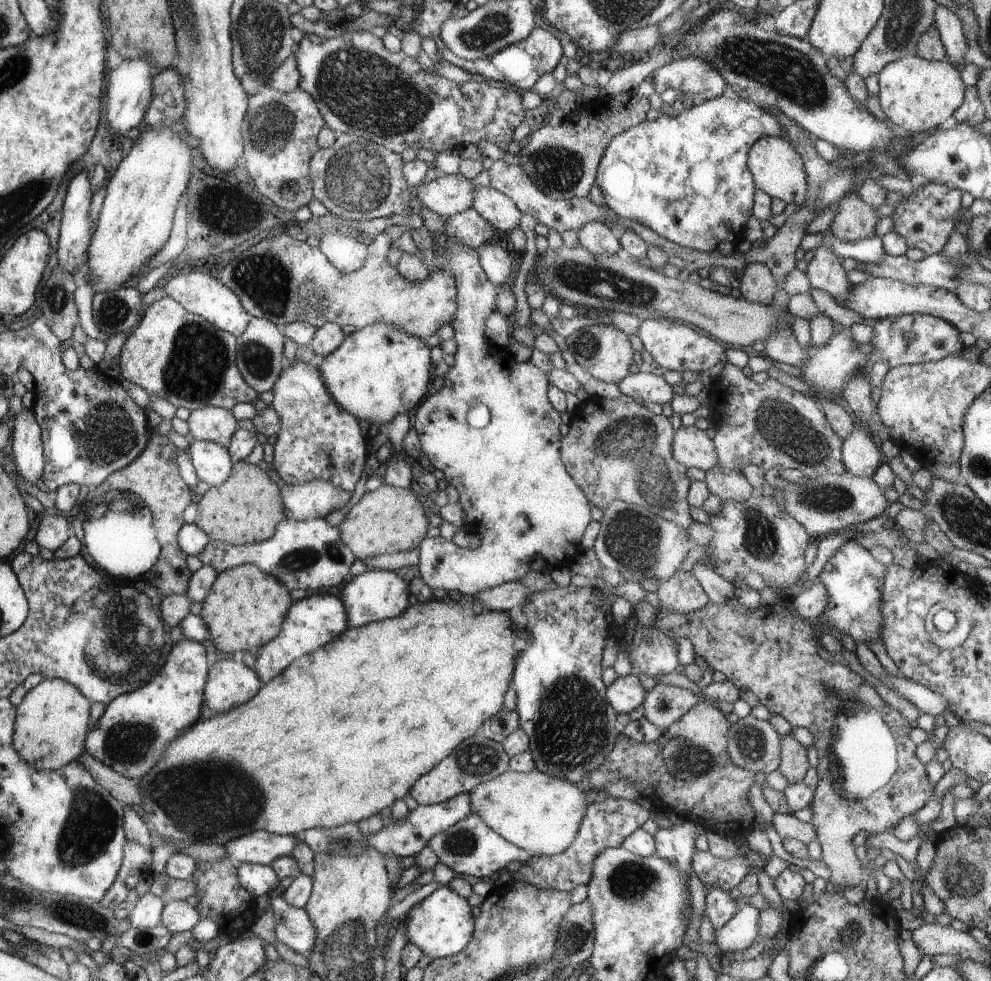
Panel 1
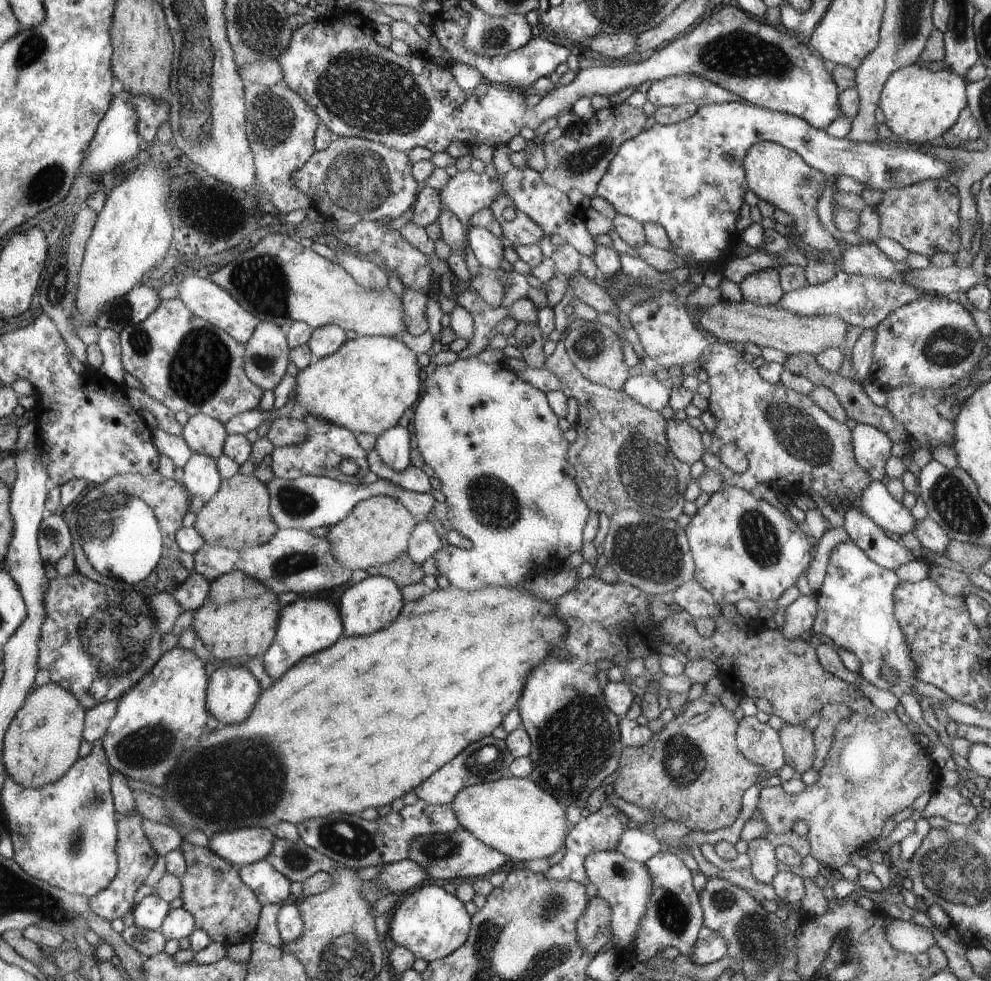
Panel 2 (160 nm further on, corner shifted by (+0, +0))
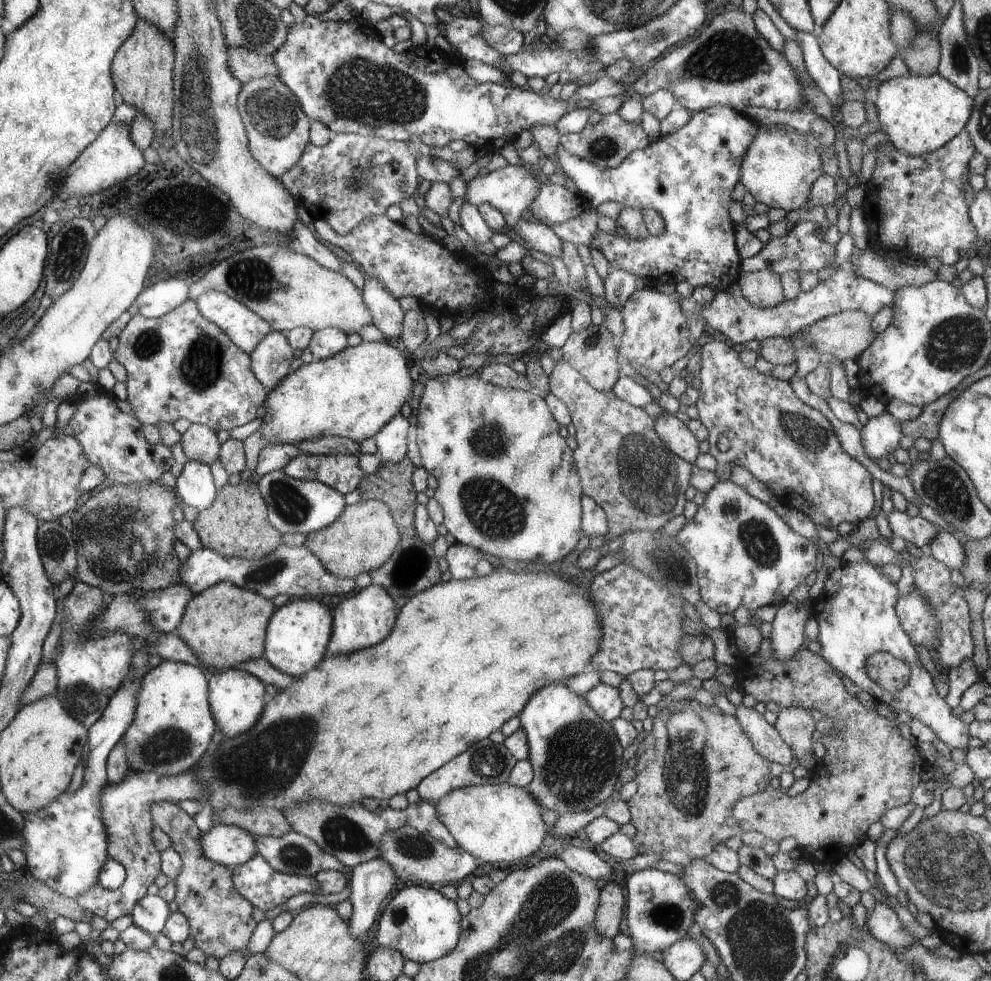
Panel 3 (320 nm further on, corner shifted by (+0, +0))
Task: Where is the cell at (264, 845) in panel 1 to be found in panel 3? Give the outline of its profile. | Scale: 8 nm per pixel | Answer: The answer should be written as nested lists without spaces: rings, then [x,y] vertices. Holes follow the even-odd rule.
[[[214,824],[200,837],[202,856],[213,863],[235,868],[258,854],[253,836],[232,825]]]

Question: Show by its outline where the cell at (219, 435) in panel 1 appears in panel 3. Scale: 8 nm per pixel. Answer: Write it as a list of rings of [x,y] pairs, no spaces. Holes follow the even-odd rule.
[[[192,423],[192,426],[181,434],[180,444],[188,461],[196,461],[211,466],[219,458],[221,449],[216,433],[209,426]]]

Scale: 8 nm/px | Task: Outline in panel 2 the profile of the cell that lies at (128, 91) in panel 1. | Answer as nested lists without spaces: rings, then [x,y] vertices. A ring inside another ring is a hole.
[[[114,98],[111,108],[99,125],[99,132],[85,150],[80,172],[90,174],[106,174],[112,168],[124,164],[126,160],[132,160],[140,152],[140,140],[138,140],[137,112],[131,107],[127,99]]]

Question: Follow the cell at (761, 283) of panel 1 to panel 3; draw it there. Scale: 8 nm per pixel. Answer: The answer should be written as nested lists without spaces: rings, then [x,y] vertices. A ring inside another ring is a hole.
[[[768,271],[741,273],[738,284],[748,302],[757,307],[773,307],[785,298],[781,275]]]

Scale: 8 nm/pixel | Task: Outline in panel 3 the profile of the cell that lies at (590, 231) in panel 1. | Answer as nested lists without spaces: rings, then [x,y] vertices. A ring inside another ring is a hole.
[[[610,265],[609,273],[603,278],[605,298],[612,307],[621,309],[625,302],[642,286],[639,277]]]

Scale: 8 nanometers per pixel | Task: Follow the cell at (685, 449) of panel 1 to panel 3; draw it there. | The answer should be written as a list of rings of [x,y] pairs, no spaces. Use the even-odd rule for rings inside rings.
[[[663,412],[655,418],[653,425],[660,440],[676,456],[694,465],[694,461],[699,455],[699,442],[688,429],[686,423],[668,412]]]

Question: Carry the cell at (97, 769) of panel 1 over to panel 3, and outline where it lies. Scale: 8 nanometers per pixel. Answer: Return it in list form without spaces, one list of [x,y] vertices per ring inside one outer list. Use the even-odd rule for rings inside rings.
[[[170,801],[156,803],[152,806],[151,814],[154,824],[158,825],[170,837],[171,847],[181,856],[183,862],[179,875],[174,880],[176,885],[175,901],[179,911],[183,915],[187,915],[190,920],[190,937],[194,941],[195,947],[202,950],[207,958],[213,957],[219,962],[232,953],[242,955],[247,960],[252,955],[249,953],[249,942],[257,922],[252,917],[253,904],[235,889],[232,868],[220,866],[202,856],[200,846],[202,833],[196,826],[194,817],[188,815],[178,803]]]

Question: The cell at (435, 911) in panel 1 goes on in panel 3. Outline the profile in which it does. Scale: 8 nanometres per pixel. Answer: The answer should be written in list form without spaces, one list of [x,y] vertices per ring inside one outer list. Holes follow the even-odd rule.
[[[407,885],[392,896],[380,914],[376,940],[380,947],[400,951],[406,960],[422,965],[442,958],[459,944],[462,918],[456,902],[440,894],[438,887]]]

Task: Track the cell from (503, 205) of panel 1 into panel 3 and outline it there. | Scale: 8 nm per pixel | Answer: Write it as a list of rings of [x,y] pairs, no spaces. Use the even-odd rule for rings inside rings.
[[[525,215],[517,222],[515,231],[531,250],[544,252],[550,257],[562,258],[563,242],[550,227],[542,223],[535,223],[531,217]]]

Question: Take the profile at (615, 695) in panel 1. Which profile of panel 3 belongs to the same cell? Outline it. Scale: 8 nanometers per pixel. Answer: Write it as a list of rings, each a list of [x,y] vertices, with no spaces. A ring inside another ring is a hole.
[[[599,683],[590,691],[585,693],[585,701],[588,706],[596,712],[602,721],[612,722],[620,716],[622,708],[622,699],[620,698],[620,690],[614,687],[606,686]]]

